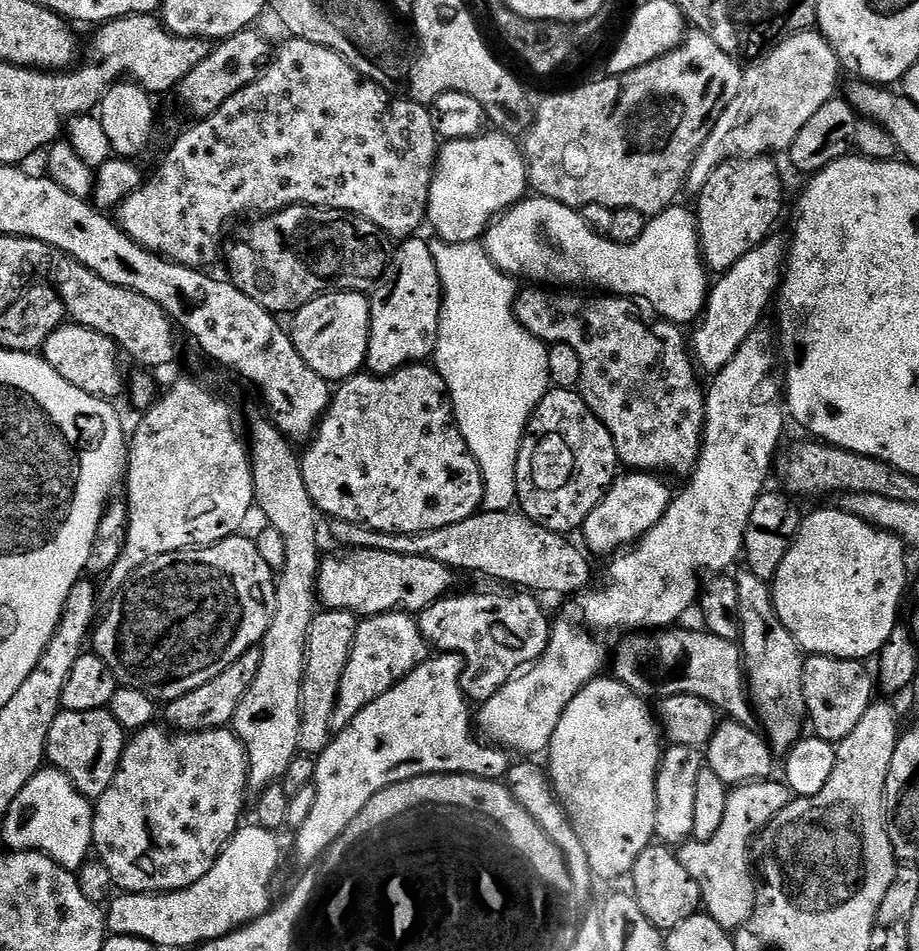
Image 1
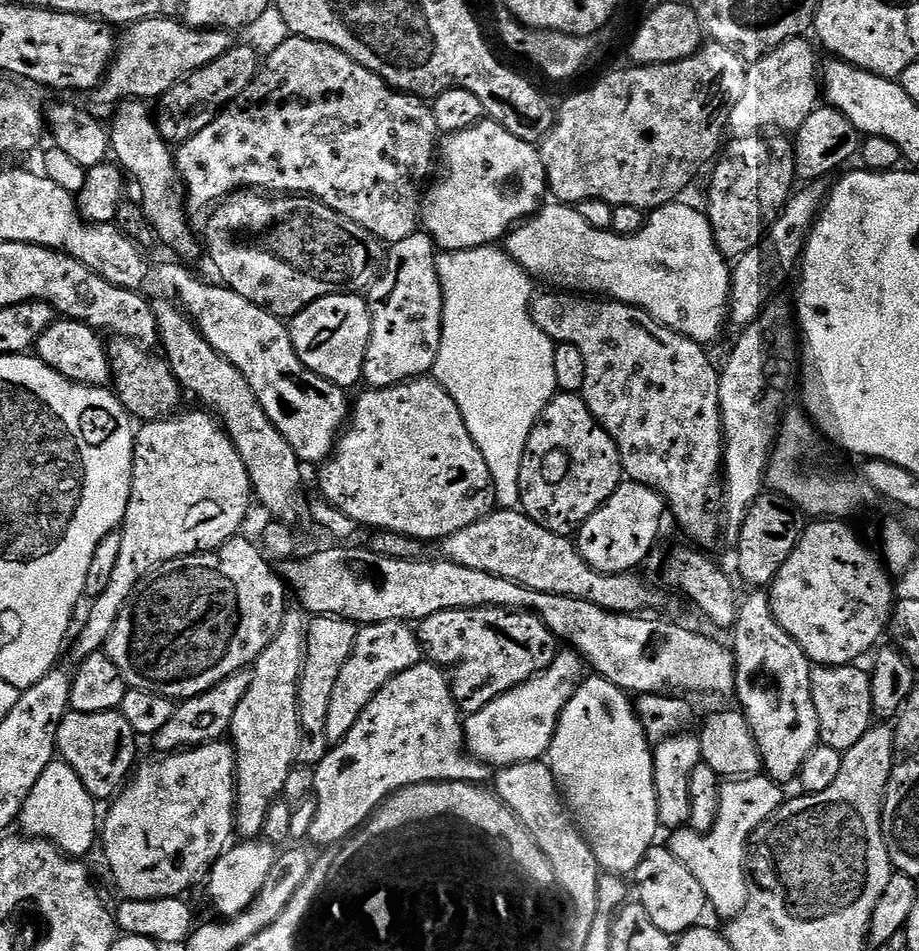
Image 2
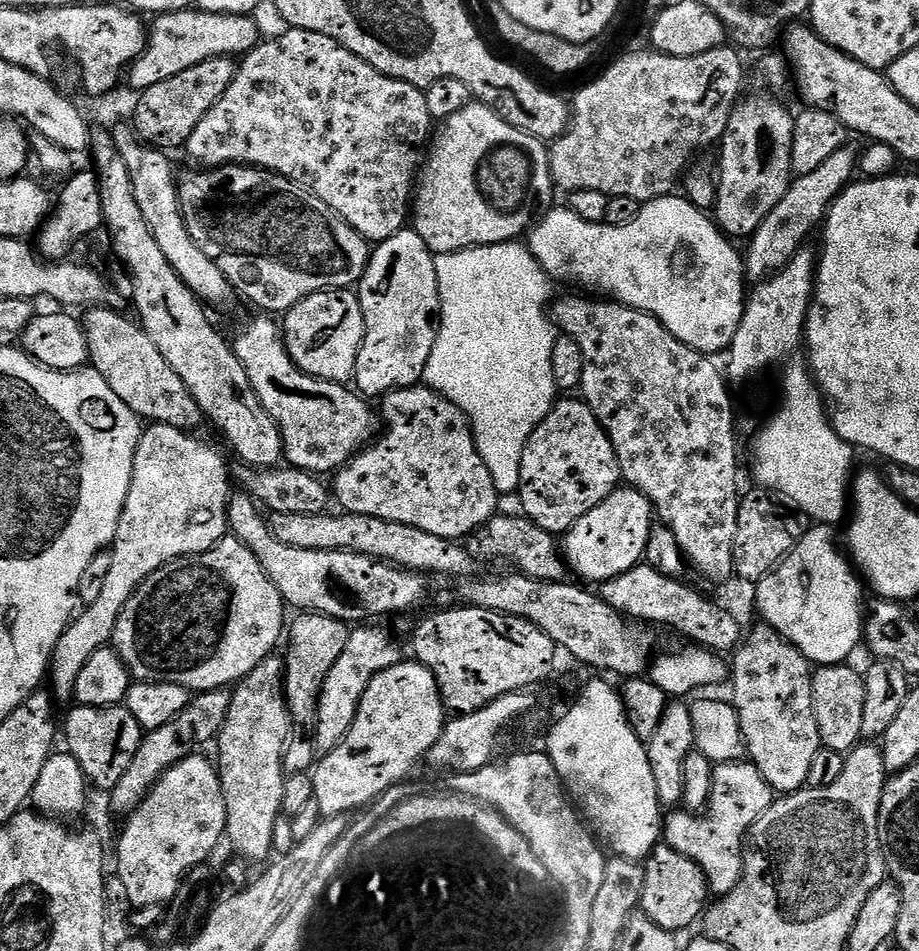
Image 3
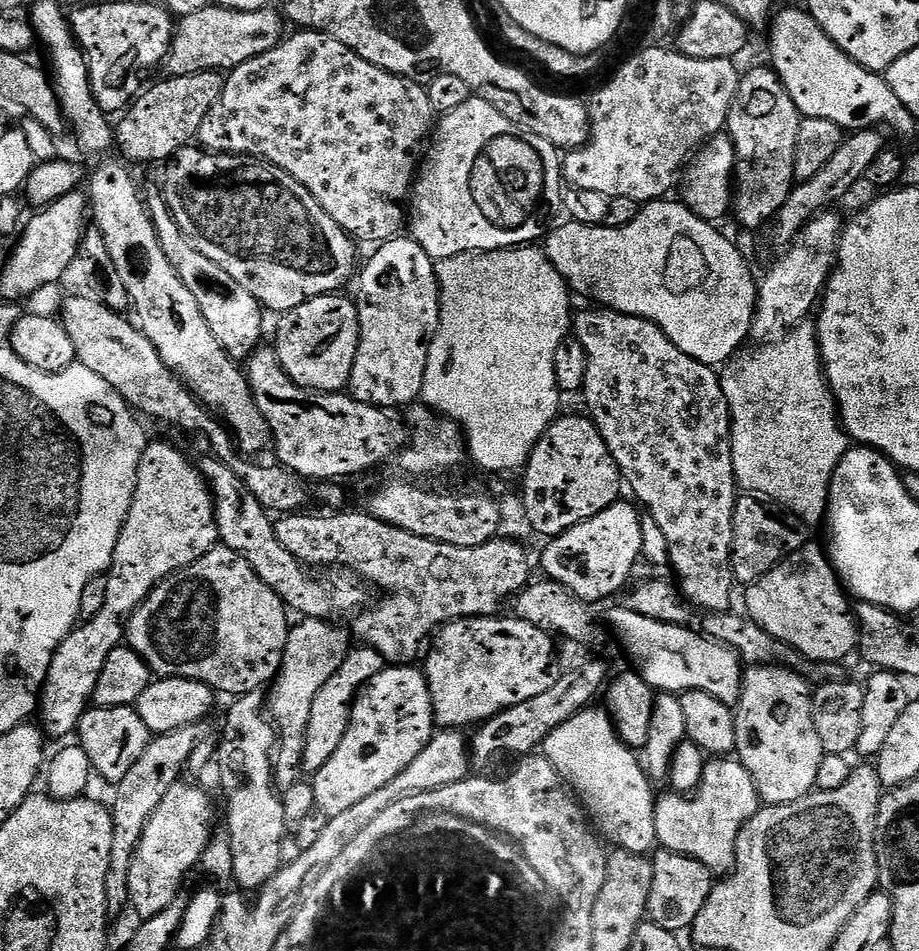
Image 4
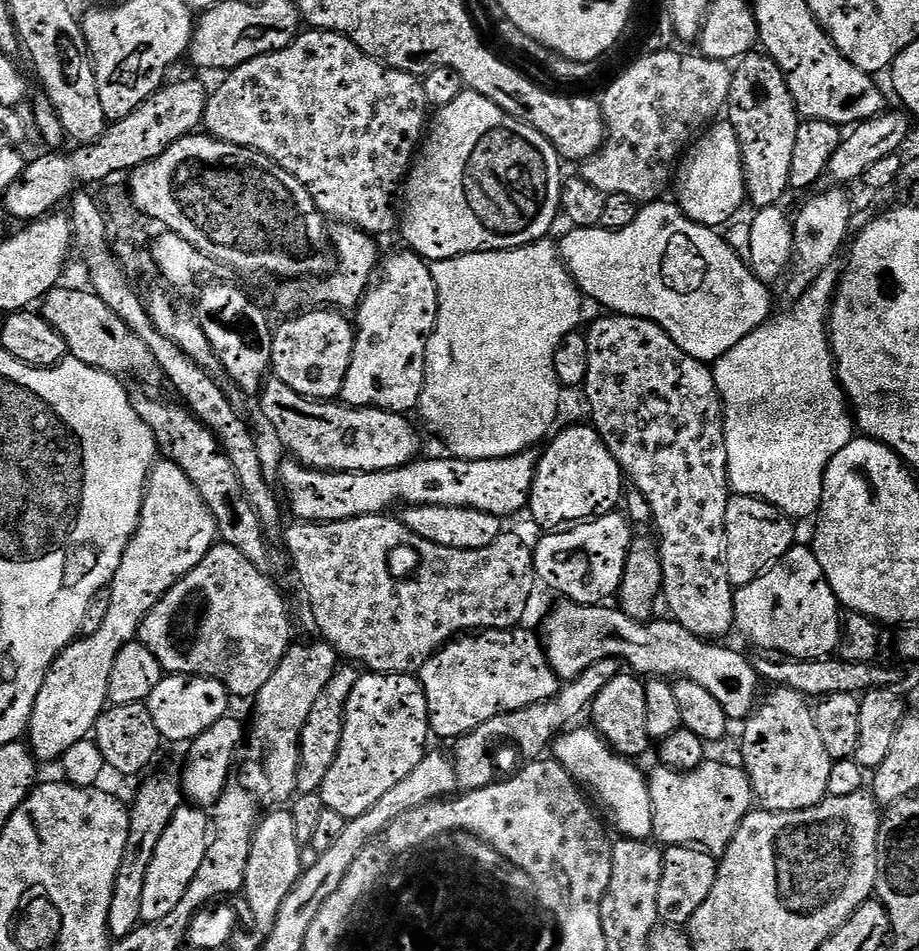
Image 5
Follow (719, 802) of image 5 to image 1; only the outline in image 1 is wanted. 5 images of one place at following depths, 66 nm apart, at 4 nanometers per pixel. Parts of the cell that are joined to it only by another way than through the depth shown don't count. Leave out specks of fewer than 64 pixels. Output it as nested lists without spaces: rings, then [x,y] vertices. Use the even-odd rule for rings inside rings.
[[[776,778],[739,784],[729,791],[725,818],[714,838],[702,842],[691,839],[688,843],[679,845],[678,855],[682,866],[686,866],[690,878],[694,878],[700,887],[703,911],[714,918],[718,926],[735,930],[752,916],[758,880],[754,875],[753,857],[752,860],[748,857],[748,847],[751,844],[753,847],[754,841],[769,822],[793,799],[787,784]]]

